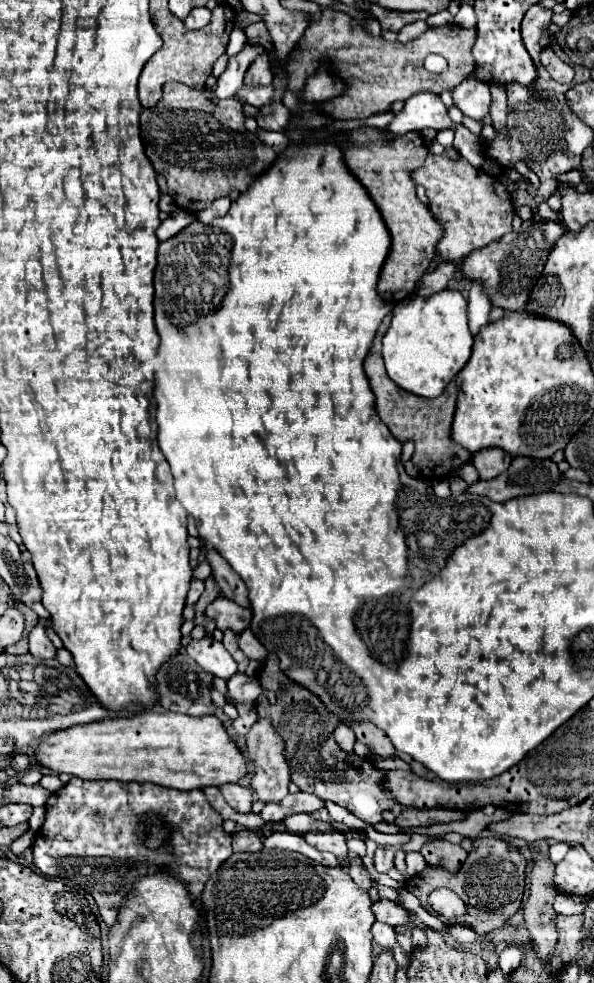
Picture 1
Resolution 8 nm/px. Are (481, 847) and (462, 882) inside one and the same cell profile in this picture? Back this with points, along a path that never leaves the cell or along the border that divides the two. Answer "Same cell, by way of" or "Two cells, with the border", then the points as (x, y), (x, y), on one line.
Same cell, by way of (475, 868)

